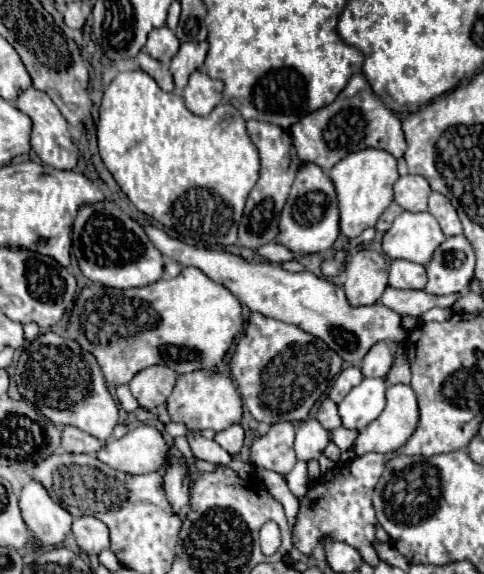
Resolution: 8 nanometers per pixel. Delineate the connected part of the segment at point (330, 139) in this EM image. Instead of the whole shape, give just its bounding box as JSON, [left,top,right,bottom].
[288,73,406,173]

